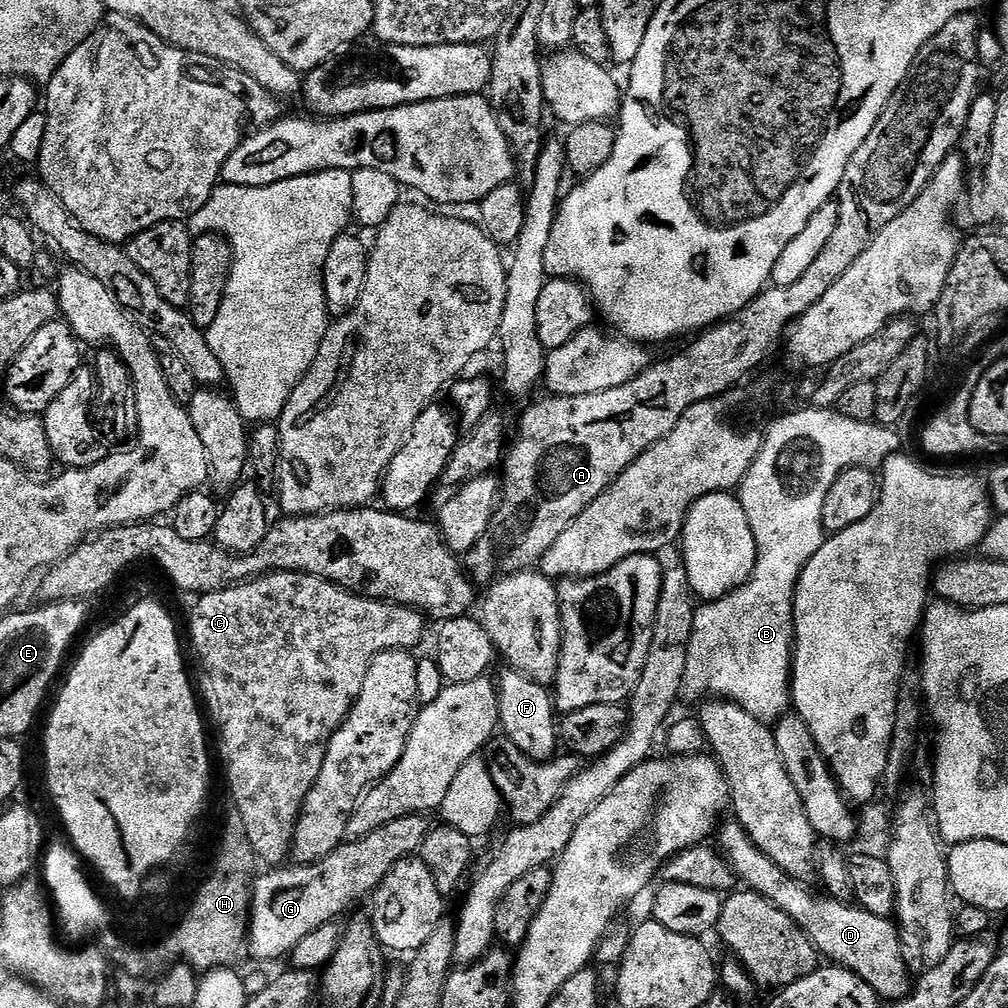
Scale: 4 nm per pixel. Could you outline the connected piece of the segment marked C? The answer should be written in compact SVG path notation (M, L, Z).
M268 572L265 576L257 576L255 580L246 580L243 584L231 584L229 588L217 592L205 592L197 600L200 601L192 612L192 621L189 622L188 628L192 631L192 644L200 655L200 664L204 667L202 700L206 708L208 703L208 708L212 711L212 720L220 731L220 744L224 747L224 768L228 771L228 788L232 791L231 803L242 814L247 837L256 851L257 861L264 863L265 860L268 863L265 865L280 866L289 859L296 823L306 794L310 794L312 784L318 778L318 770L322 770L328 739L348 717L358 694L362 694L362 682L366 682L368 667L372 665L373 658L379 652L395 648L415 649L415 644L424 636L426 617L424 613L406 604L394 604L391 600L372 600L369 596L359 596L334 582L305 572Z

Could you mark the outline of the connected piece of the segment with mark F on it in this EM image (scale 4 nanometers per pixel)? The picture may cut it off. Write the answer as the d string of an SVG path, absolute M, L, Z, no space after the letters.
M515 670L505 671L498 679L500 728L503 735L532 760L547 762L553 759L558 752L558 713L554 707L553 693L526 674Z

